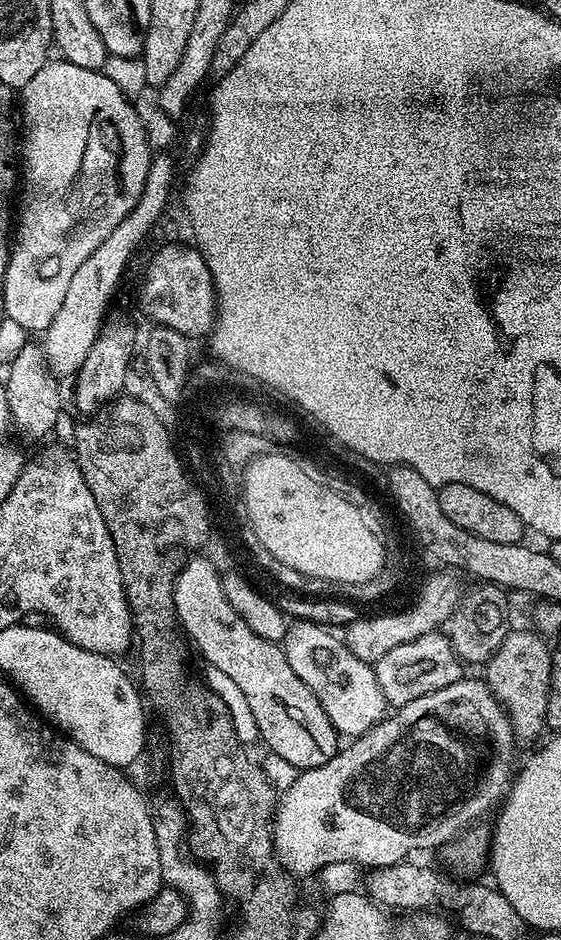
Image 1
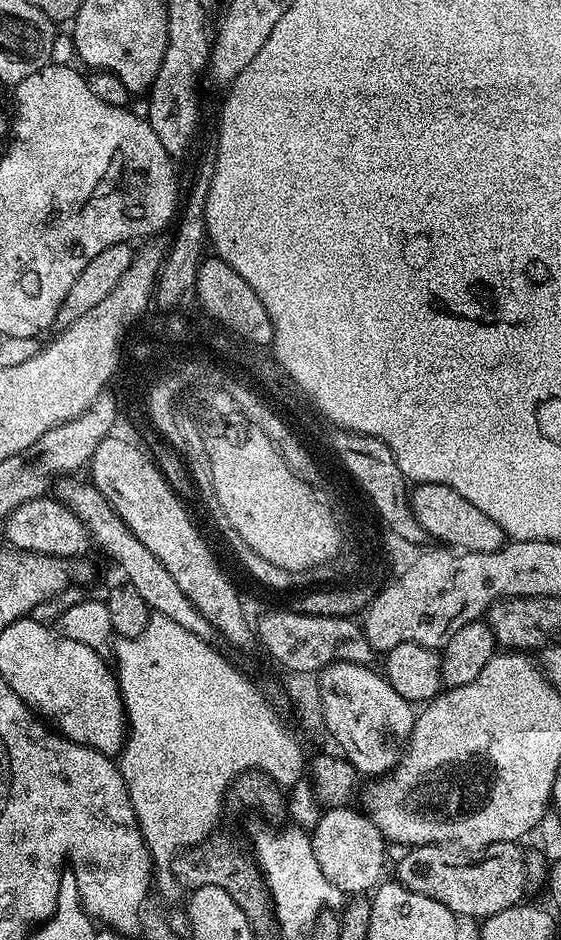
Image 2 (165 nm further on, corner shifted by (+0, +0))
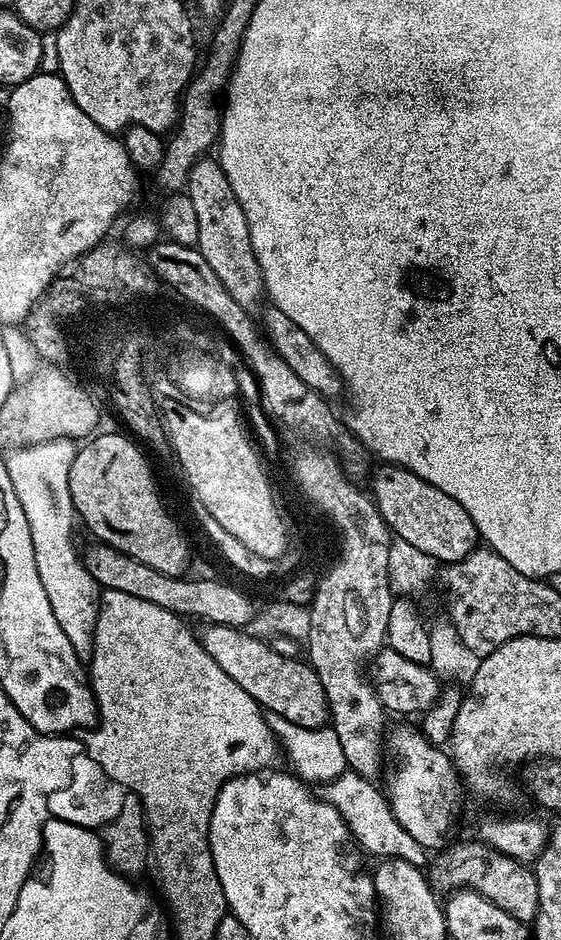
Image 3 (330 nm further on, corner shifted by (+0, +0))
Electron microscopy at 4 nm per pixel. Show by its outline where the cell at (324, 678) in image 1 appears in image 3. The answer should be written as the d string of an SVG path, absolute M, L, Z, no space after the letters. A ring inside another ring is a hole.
M414 726L414 728L396 728L387 733L386 736L386 752L390 757L390 764L392 760L392 773L388 776L388 788L386 787L386 795L388 799L388 804L392 808L394 818L398 820L399 826L402 826L403 830L406 830L410 837L422 845L424 849L433 850L443 850L448 847L449 844L453 843L454 836L452 836L452 831L456 828L456 819L460 816L460 811L464 808L464 792L466 793L465 785L462 783L462 777L459 772L456 771L456 765L452 763L451 755L443 747L432 744L428 741L421 729Z

